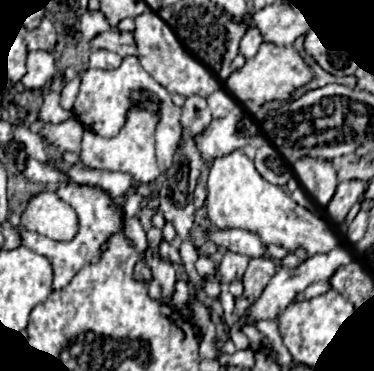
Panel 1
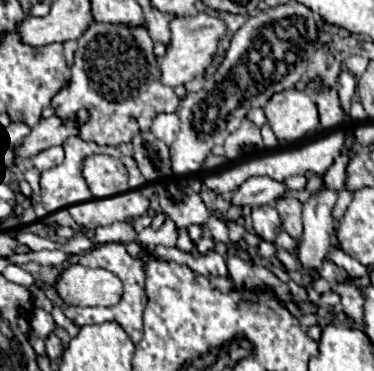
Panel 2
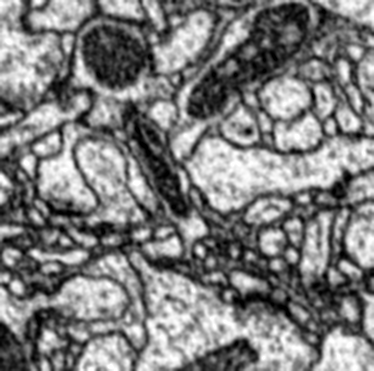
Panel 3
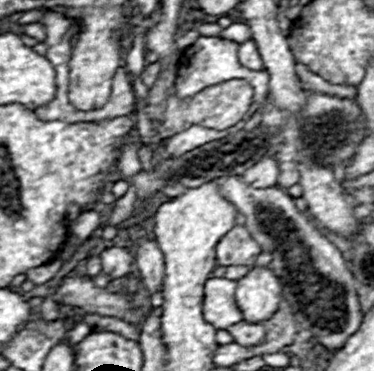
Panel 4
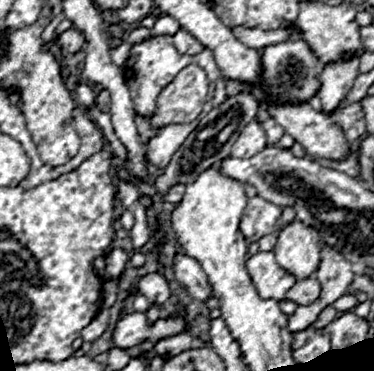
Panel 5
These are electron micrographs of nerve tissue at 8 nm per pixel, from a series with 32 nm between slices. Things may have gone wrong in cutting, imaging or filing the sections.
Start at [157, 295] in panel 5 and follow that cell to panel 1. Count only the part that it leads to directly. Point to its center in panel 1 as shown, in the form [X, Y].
[233, 265]

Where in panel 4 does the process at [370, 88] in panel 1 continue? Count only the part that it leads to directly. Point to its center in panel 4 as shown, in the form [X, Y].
[369, 296]

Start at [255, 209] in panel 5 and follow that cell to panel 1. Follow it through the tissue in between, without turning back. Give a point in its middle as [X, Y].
[274, 166]

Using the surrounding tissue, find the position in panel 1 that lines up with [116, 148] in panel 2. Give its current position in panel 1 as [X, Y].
[169, 91]

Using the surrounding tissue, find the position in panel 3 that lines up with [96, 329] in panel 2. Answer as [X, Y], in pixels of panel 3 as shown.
[99, 343]

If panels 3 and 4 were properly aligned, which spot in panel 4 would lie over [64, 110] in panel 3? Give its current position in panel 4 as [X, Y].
[281, 76]

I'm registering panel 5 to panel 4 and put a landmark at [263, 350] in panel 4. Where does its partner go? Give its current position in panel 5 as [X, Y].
[328, 300]

